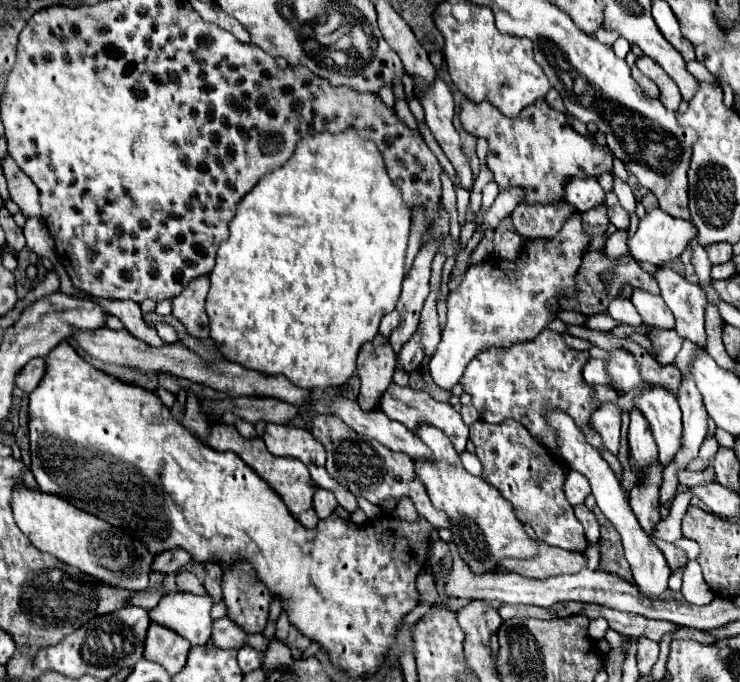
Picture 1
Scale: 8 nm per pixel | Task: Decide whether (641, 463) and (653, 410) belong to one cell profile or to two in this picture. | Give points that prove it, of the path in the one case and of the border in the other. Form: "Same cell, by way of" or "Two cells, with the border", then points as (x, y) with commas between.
Two cells, with the border (635, 408), (638, 408), (644, 414), (645, 420), (648, 420), (649, 428), (652, 430), (652, 435), (654, 436), (654, 439), (657, 443), (659, 464)

